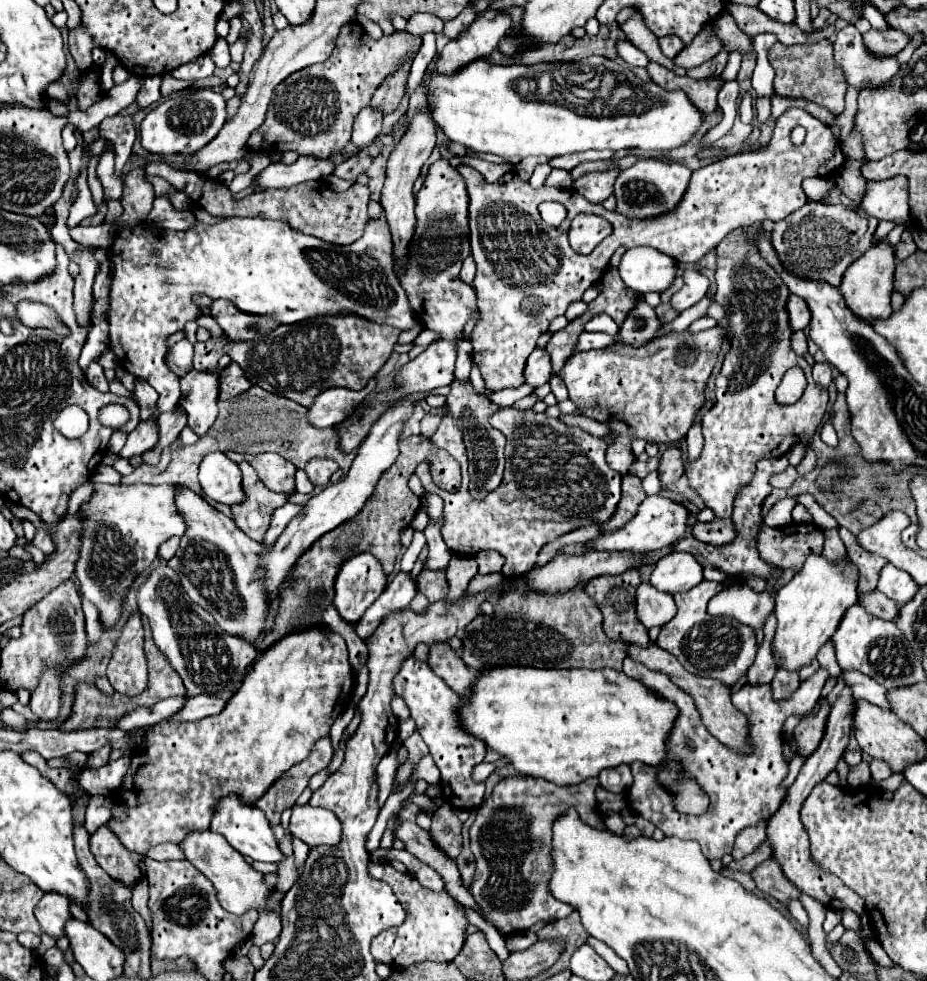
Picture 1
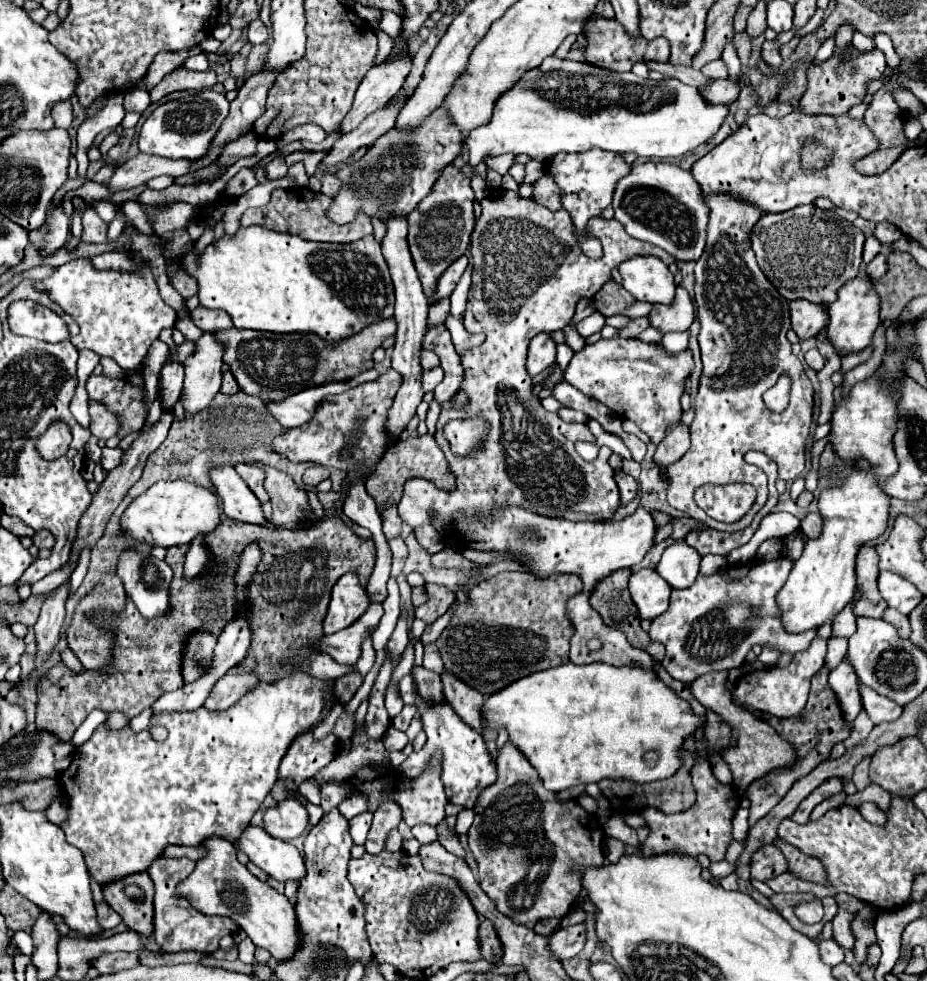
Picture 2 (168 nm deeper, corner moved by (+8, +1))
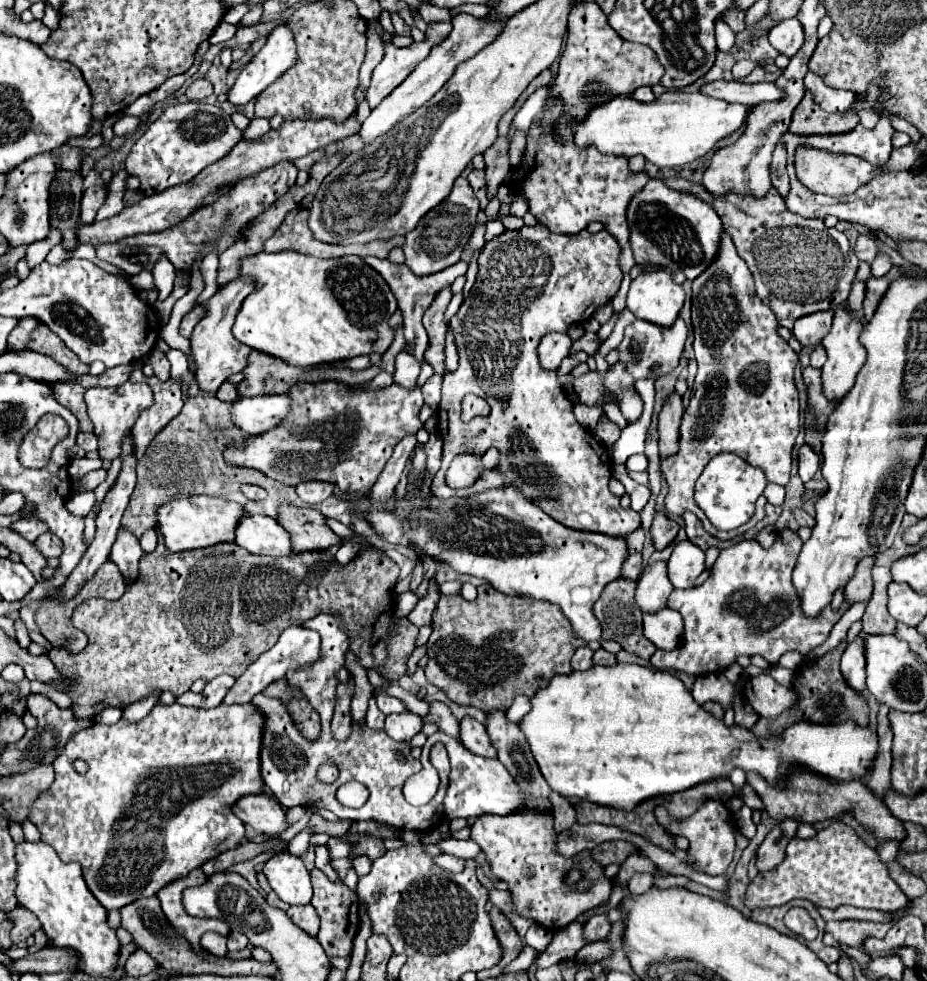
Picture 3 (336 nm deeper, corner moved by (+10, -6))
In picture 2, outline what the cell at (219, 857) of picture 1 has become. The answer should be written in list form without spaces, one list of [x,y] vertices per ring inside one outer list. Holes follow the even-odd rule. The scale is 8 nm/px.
[[[211,836],[209,840],[203,840],[199,848],[203,848],[205,854],[197,860],[191,876],[179,886],[183,896],[187,896],[203,914],[221,914],[235,920],[247,932],[253,944],[269,950],[277,962],[289,958],[297,948],[297,920],[289,898],[239,864],[231,842]]]

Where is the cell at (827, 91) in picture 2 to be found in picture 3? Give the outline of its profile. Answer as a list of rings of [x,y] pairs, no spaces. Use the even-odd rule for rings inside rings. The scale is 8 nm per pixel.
[[[809,91],[803,101],[793,111],[789,133],[797,135],[831,135],[831,133],[849,133],[857,127],[859,117],[851,109],[849,113],[827,113],[813,103]]]

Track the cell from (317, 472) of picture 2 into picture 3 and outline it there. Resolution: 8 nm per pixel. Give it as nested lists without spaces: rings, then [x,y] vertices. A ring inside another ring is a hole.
[[[307,481],[307,483],[299,483],[295,487],[297,495],[301,497],[301,501],[305,503],[323,503],[327,497],[333,495],[333,483],[325,483],[325,481]]]

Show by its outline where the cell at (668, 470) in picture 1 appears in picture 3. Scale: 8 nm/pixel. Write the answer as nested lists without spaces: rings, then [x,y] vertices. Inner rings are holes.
[[[669,393],[659,413],[659,451],[671,455],[679,443],[679,423],[683,417],[683,401],[679,393]]]

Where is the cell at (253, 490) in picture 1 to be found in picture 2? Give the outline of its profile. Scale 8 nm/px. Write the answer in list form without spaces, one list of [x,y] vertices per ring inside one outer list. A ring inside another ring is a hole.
[[[237,464],[235,470],[237,470],[237,474],[247,482],[247,486],[249,486],[251,492],[259,498],[261,504],[269,502],[269,496],[267,496],[265,488],[263,488],[263,470],[253,468],[253,466],[249,466],[249,464]]]

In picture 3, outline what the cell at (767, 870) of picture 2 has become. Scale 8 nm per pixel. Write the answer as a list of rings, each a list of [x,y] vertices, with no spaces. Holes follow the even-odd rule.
[[[785,819],[769,831],[757,851],[757,869],[761,873],[777,867],[785,859],[785,847],[795,837],[797,825],[799,823],[793,823],[793,819]]]

